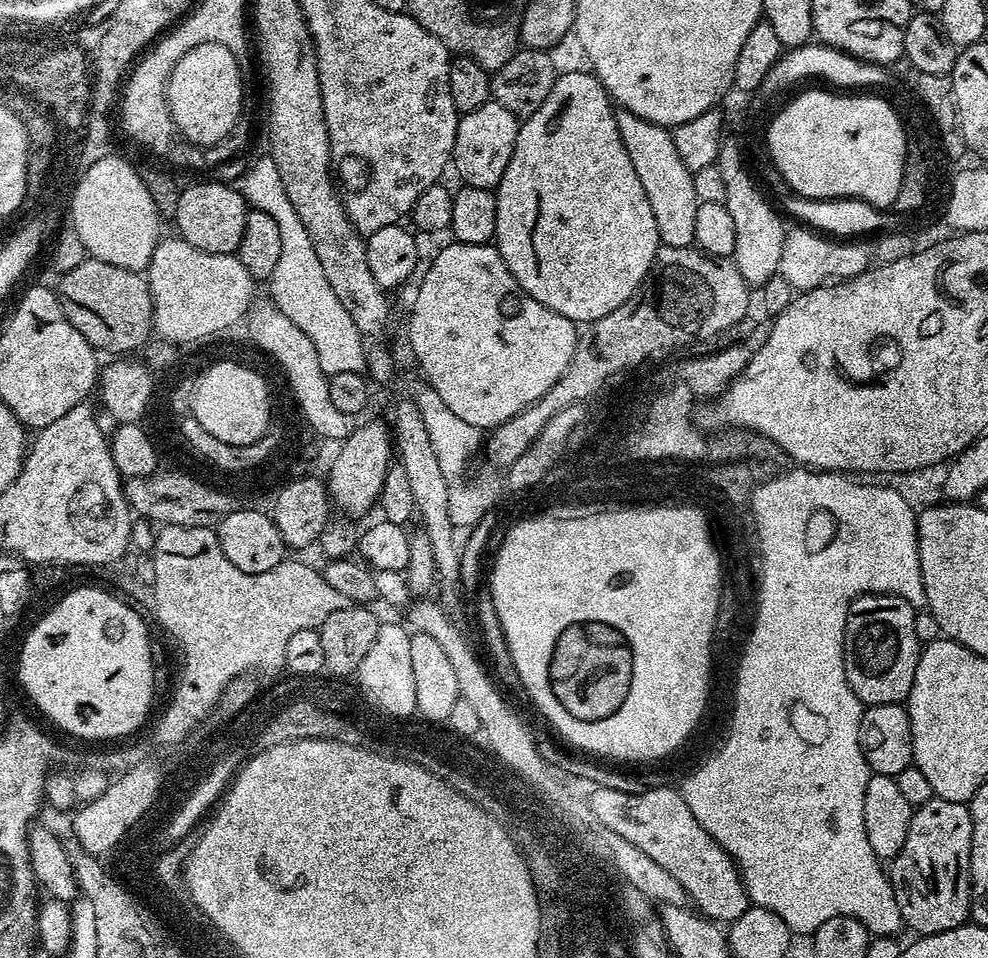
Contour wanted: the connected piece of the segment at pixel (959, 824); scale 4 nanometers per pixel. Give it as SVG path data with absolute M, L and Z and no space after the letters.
M933 798L912 813L902 850L890 861L890 879L905 925L920 936L965 927L972 911L972 809Z

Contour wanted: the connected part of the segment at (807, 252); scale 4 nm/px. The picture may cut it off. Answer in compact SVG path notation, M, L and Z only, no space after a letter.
M808 226L789 227L782 242L782 262L779 275L790 282L797 293L809 292L812 288L821 288L823 284L851 280L862 274L864 264L870 259L870 252L860 242L845 242L840 238L829 238Z

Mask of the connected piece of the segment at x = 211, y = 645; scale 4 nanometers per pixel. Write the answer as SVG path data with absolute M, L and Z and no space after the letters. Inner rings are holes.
M165 524L159 529L152 544L150 559L154 578L150 581L152 604L156 607L156 620L180 643L184 651L182 662L188 666L188 696L184 704L208 704L212 696L223 697L239 676L247 672L276 672L284 668L286 645L298 630L319 629L330 614L337 613L350 603L346 594L334 590L326 582L323 571L311 568L300 560L286 558L274 570L250 574L238 570L226 554L222 554L220 540L215 531L202 526L174 526Z

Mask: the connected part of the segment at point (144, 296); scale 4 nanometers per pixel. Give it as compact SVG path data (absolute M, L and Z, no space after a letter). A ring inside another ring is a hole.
M85 258L74 270L59 277L60 308L66 318L90 342L93 348L112 354L132 354L148 340L148 332L153 331L152 293L148 290L147 279L134 270L110 266L102 262Z

